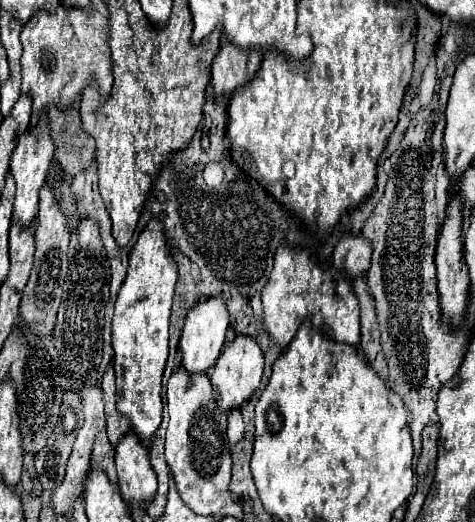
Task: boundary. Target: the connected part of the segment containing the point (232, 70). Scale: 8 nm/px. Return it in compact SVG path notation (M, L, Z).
M223 41L211 71L213 73L211 85L215 89L215 95L221 95L225 101L229 101L233 91L255 75L259 63L261 63L259 53L251 53L251 57L247 57L247 53L239 53L235 45Z

